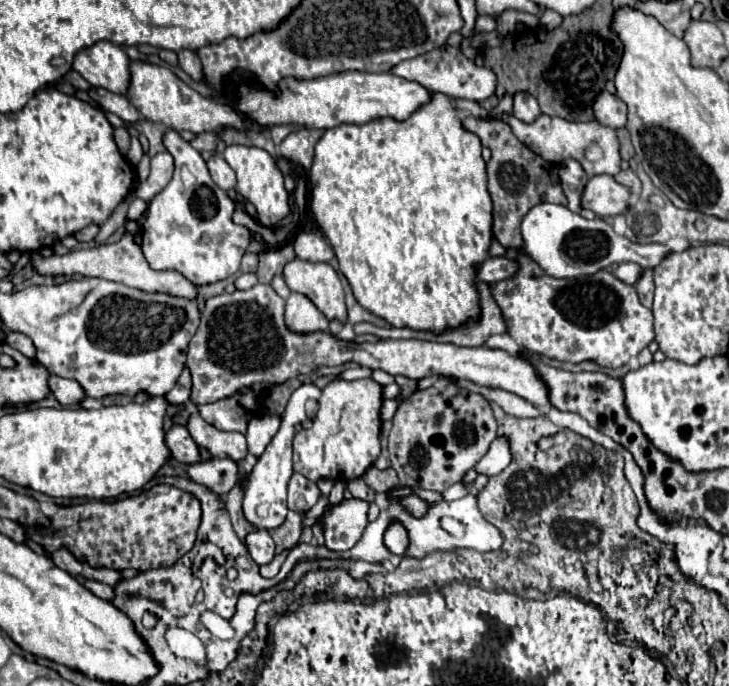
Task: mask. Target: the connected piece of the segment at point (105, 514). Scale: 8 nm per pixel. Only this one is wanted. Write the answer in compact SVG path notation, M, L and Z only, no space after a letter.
M157 484L149 492L141 492L123 500L115 502L85 502L79 506L67 506L59 508L55 516L51 516L49 528L27 528L27 536L43 546L47 552L55 552L59 548L69 548L79 560L89 562L91 566L105 566L113 570L127 570L127 568L139 568L139 570L151 570L161 566L173 566L181 556L185 556L197 538L197 528L201 524L201 502L175 486Z

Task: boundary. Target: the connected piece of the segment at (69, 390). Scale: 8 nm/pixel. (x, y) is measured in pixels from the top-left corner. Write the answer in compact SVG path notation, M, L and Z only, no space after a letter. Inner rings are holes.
M51 374L49 376L49 388L51 388L51 394L55 396L55 400L63 406L79 404L85 398L83 388L75 380L69 380L69 378L61 378L61 376Z

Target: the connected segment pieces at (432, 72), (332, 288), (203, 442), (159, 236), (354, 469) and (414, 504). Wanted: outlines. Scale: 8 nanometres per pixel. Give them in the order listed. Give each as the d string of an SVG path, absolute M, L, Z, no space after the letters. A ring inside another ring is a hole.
M441 46L427 54L421 54L417 58L405 60L405 62L397 64L391 72L401 78L415 80L431 92L441 92L449 98L467 98L467 100L475 100L475 102L491 98L497 88L497 76L493 70L489 70L485 66L477 66L475 62L465 58L459 48L453 48L453 46Z
M295 258L283 270L285 282L293 292L305 294L325 318L347 322L347 306L341 280L329 264L313 264L307 260Z
M197 412L191 414L187 430L191 432L197 446L207 448L217 458L231 458L233 462L241 462L247 456L247 442L241 432L223 432L201 420Z
M165 130L163 144L165 144L167 152L175 158L175 174L173 174L171 182L151 200L151 204L147 208L145 222L141 226L143 254L145 254L145 258L153 270L177 270L179 274L183 274L189 282L193 282L197 286L225 280L227 276L231 276L239 270L239 262L241 262L241 256L245 254L245 250L249 246L251 234L245 226L233 224L231 216L235 210L235 202L211 180L207 164L201 158L201 154L195 148L191 148L179 136L177 130ZM183 172L189 172L189 184L185 182Z
M371 378L353 382L329 382L319 398L319 412L313 420L313 426L309 430L297 432L293 438L293 470L309 478L311 482L319 482L323 478L361 478L381 454L381 402L381 386Z
M417 494L405 496L403 500L399 500L399 504L401 504L409 514L413 514L415 518L423 518L425 512L429 510L429 504L427 504L425 500L421 500Z

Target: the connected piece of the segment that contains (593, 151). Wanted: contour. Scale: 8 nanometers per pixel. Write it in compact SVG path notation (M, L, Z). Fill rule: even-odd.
M541 114L533 124L525 124L515 116L503 116L503 122L507 122L513 134L525 146L537 152L543 160L559 164L565 158L575 158L581 162L581 166L589 176L599 176L599 174L615 176L621 170L619 142L613 128L605 128L603 124L597 122L567 122L557 116L545 116L545 114Z

